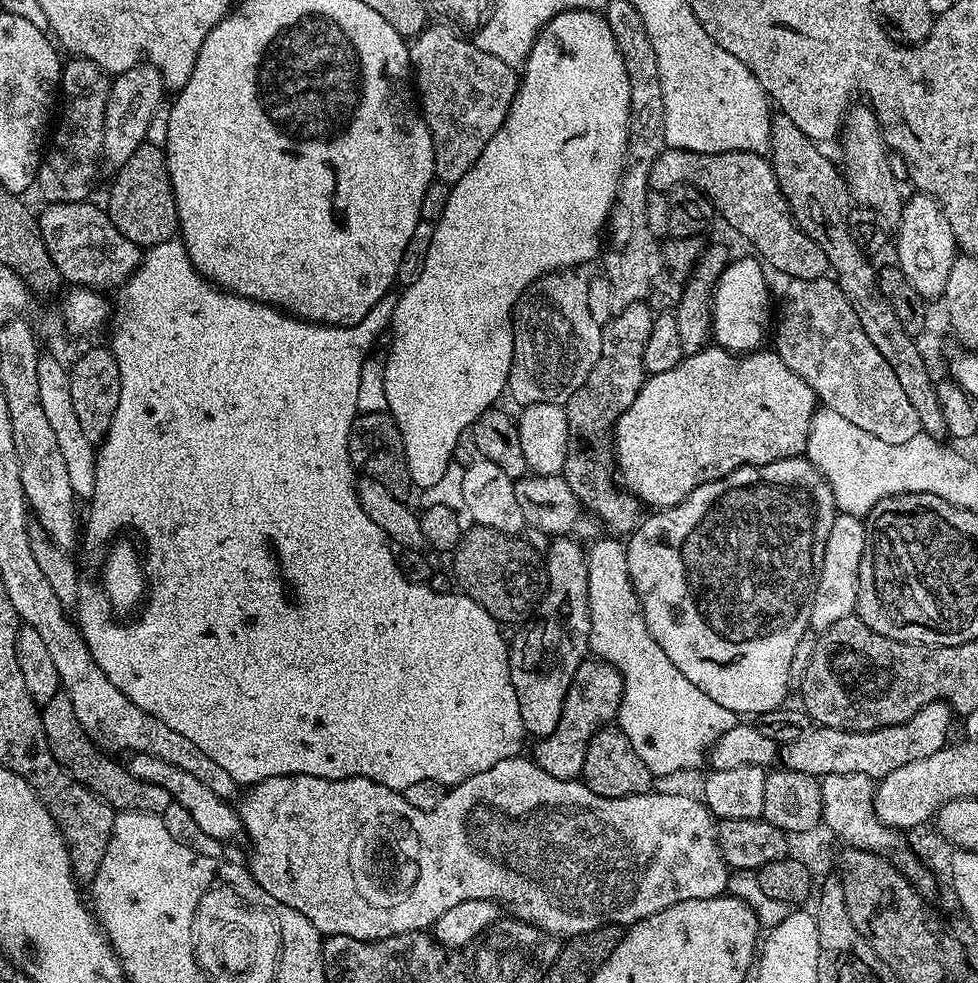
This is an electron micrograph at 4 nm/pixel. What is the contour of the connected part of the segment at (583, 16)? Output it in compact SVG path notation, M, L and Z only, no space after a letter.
M569 10L560 12L557 16L552 17L552 21L547 24L545 28L536 36L534 46L530 50L527 60L522 65L522 75L518 80L518 87L516 89L516 97L512 100L512 109L508 111L508 117L502 122L502 126L490 138L490 142L486 142L486 150L482 150L482 154L478 158L478 162L474 162L474 166L470 170L466 170L466 174L462 174L462 178L457 184L451 185L452 193L446 202L446 210L440 216L439 220L435 221L432 230L432 241L430 242L430 250L426 254L426 262L422 266L422 274L418 274L418 278L410 285L403 289L404 293L399 293L396 301L396 309L392 315L392 323L390 325L390 333L392 332L392 345L388 348L388 356L384 360L384 381L386 382L386 402L388 403L388 411L392 413L392 417L396 419L398 430L402 434L402 442L406 450L406 458L408 459L408 469L410 470L410 478L413 485L417 489L432 488L435 484L440 484L444 480L444 475L448 472L448 463L452 460L452 451L460 444L460 435L467 433L471 429L472 424L479 416L482 415L488 408L493 407L497 403L496 400L500 395L505 395L508 387L508 375L510 374L510 366L512 365L512 355L514 354L514 334L512 333L512 313L516 307L516 299L528 289L532 283L538 279L539 276L544 276L547 272L555 270L568 270L573 266L580 266L576 264L584 264L587 260L597 259L598 253L602 248L602 236L600 240L600 231L603 233L606 228L606 221L609 212L612 210L612 204L616 200L616 189L622 183L622 175L625 171L624 155L626 154L626 142L628 141L628 115L630 114L630 82L626 78L626 66L622 62L622 54L618 54L618 42L614 42L614 34L610 30L607 20L603 15L596 10Z

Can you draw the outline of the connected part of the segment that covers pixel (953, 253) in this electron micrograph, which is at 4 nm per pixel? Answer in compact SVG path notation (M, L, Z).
M927 194L915 195L903 201L902 211L898 216L900 233L894 236L895 263L902 270L902 274L906 274L910 286L914 286L918 294L922 294L925 300L931 302L943 297L946 278L950 278L950 270L956 261L958 249L941 204Z

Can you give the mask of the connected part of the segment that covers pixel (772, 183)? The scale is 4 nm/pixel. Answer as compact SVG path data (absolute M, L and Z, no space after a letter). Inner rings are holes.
M665 147L646 169L646 183L653 192L669 192L679 184L692 184L708 195L717 213L753 244L755 255L769 269L793 280L819 280L829 271L826 254L797 228L788 203L780 193L771 163L759 152L691 152Z

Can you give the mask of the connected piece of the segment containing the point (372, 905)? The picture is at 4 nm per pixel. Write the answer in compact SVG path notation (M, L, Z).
M514 754L505 760L497 760L494 766L481 768L478 774L465 776L462 783L445 791L434 810L418 810L406 802L403 791L387 788L365 776L347 776L335 780L294 774L266 778L261 784L253 784L238 803L238 815L243 831L246 836L248 832L248 840L252 843L250 871L256 880L256 888L267 899L306 914L306 918L310 918L310 922L314 922L322 934L349 936L359 940L381 940L407 932L423 932L431 929L436 920L442 918L442 914L446 914L452 906L470 899L488 899L506 906L512 904L511 915L515 919L524 920L557 938L567 938L589 932L603 924L631 926L637 920L650 918L650 914L658 914L658 910L666 910L666 906L674 906L678 902L725 895L727 888L724 887L728 884L730 869L716 844L714 817L697 797L696 801L692 796L653 790L626 798L606 798L591 792L579 779L553 778L551 774L546 774L546 770L539 768L535 759L523 760L522 757Z

